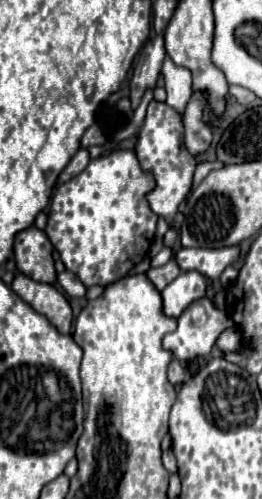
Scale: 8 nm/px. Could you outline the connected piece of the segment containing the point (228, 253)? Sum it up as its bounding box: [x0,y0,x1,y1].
[174,247,238,281]

